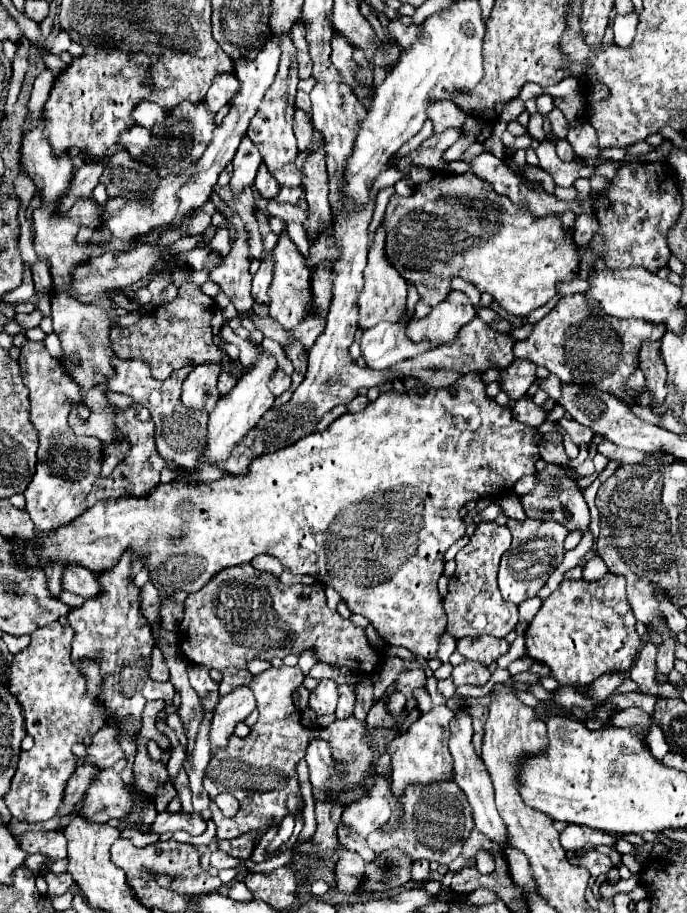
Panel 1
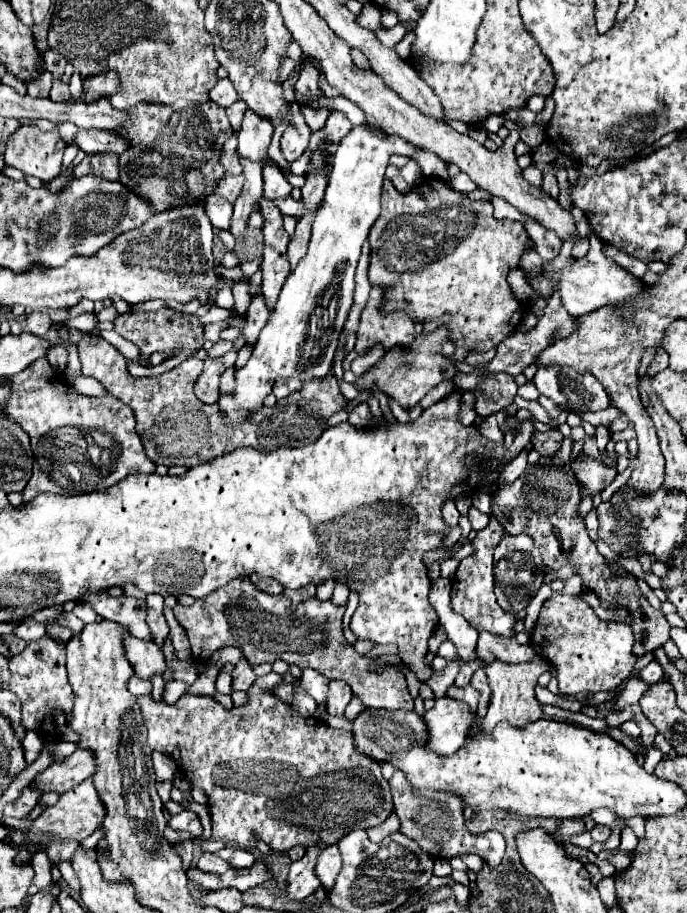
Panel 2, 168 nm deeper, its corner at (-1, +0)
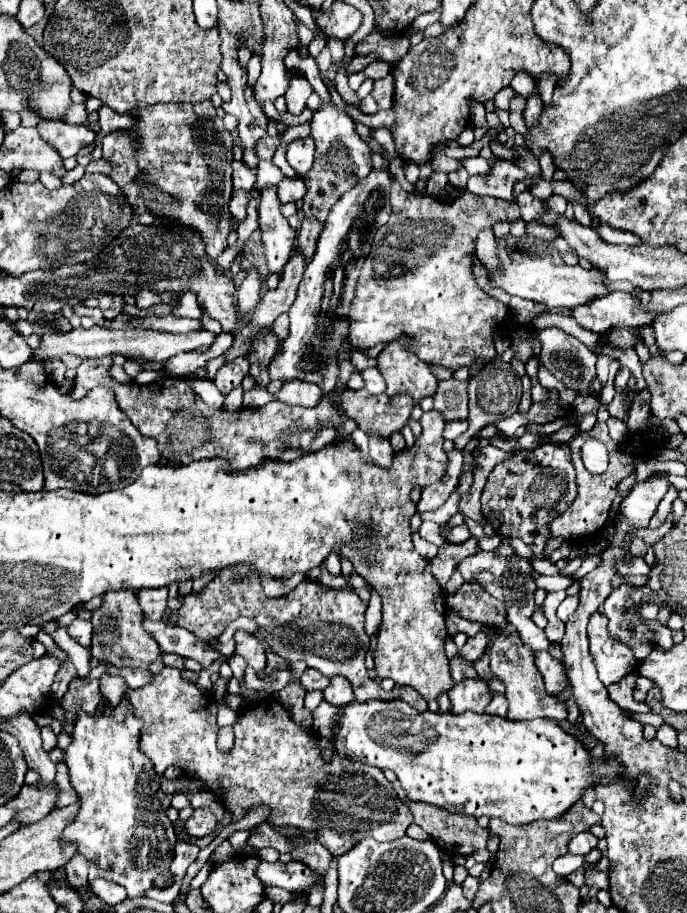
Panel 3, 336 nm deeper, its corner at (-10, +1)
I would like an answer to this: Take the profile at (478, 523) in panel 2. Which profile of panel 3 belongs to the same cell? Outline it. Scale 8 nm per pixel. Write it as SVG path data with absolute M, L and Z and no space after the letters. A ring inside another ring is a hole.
M465 524L453 527L452 531L446 536L446 541L453 544L460 544L471 537L470 531Z

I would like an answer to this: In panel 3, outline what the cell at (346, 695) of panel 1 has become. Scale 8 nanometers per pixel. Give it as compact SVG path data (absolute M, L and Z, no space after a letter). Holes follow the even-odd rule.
M332 676L330 684L324 688L324 700L338 708L352 702L354 696L352 696L352 688L350 688L348 680L344 680L342 676Z

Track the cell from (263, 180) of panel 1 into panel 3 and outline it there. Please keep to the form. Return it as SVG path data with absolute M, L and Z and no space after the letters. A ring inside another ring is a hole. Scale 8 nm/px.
M284 178L278 184L278 198L282 204L298 202L304 198L304 194L306 194L306 184L302 178Z

